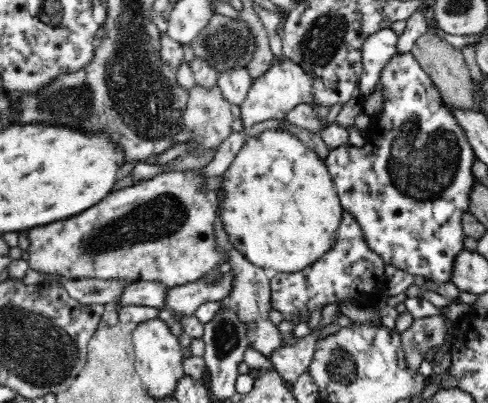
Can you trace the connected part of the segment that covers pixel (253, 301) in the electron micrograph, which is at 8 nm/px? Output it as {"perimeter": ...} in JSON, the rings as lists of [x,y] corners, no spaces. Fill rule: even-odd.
{"perimeter":[[[230,247],[228,254],[228,264],[232,273],[234,273],[234,286],[232,292],[224,300],[228,307],[232,307],[242,322],[247,325],[247,335],[251,341],[250,346],[263,354],[264,356],[272,356],[274,348],[284,347],[284,325],[276,325],[268,316],[274,310],[272,307],[272,297],[270,290],[270,279],[266,277],[264,269],[252,264],[244,258],[242,253]]]}

